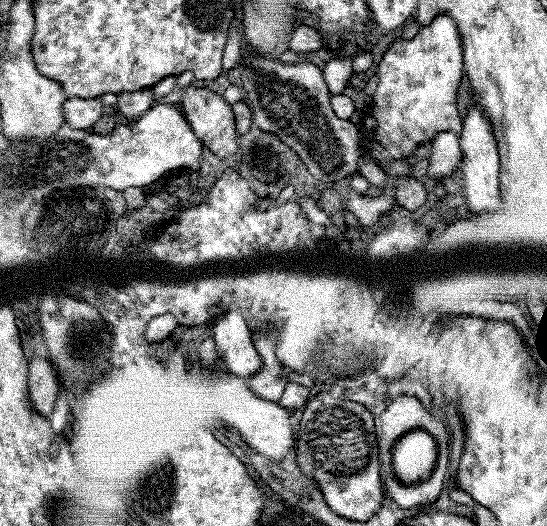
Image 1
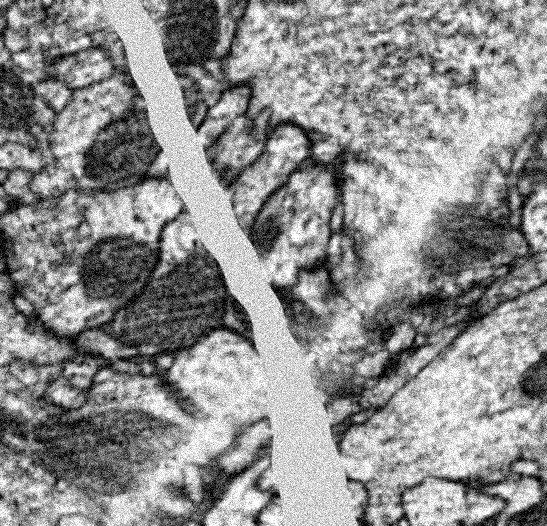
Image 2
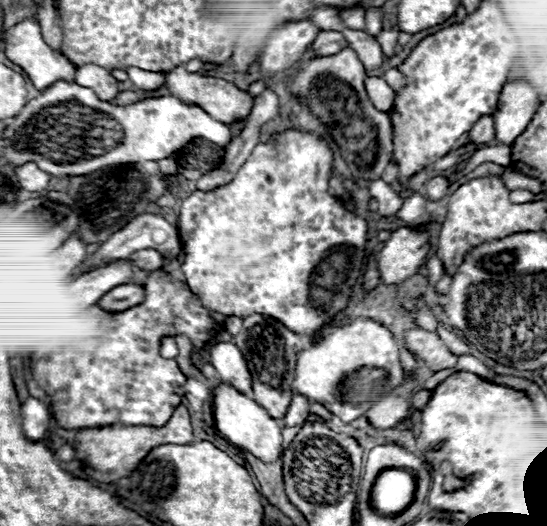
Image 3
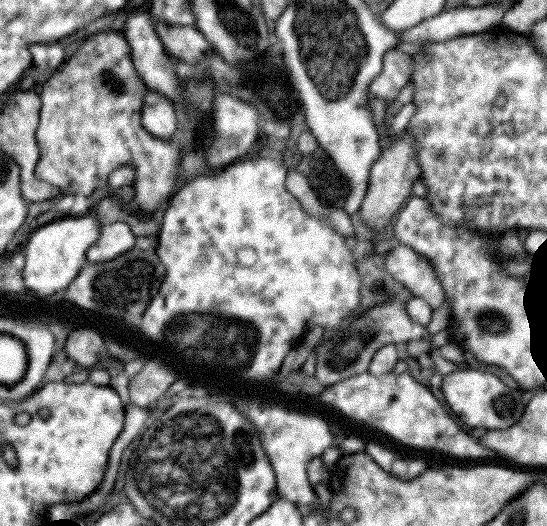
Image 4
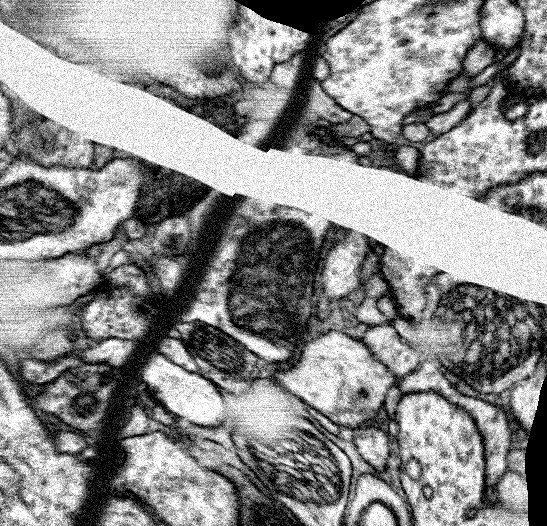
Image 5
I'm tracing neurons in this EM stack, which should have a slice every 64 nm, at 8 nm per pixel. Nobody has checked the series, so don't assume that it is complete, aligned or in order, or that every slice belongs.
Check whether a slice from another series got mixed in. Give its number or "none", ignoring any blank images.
2

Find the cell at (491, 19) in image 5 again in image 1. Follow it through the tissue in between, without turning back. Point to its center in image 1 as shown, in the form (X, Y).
(481, 152)

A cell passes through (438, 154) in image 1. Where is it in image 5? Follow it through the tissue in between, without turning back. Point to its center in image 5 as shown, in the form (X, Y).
(481, 56)

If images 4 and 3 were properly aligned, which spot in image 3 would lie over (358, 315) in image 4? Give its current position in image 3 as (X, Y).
(329, 124)

